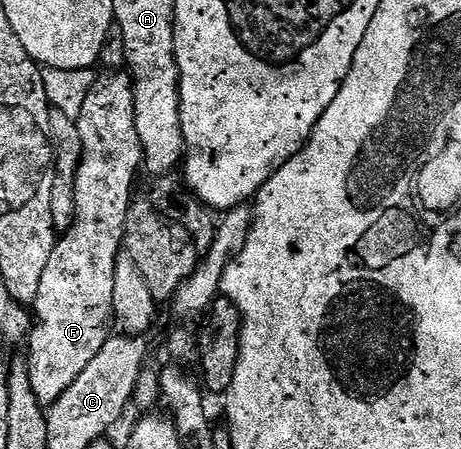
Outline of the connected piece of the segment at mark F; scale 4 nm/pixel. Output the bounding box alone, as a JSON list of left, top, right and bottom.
[27,72,143,408]

